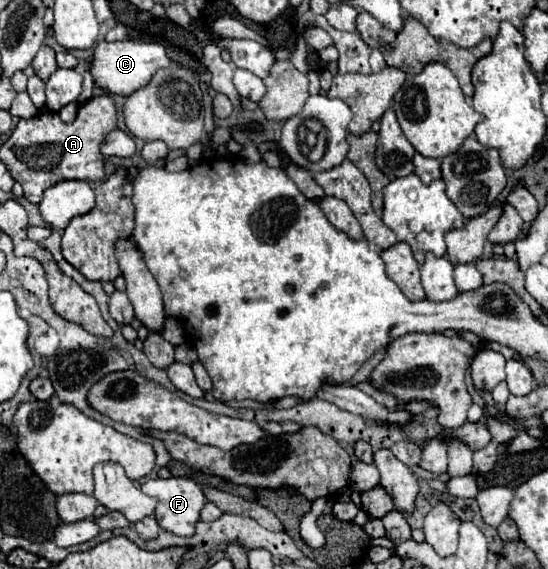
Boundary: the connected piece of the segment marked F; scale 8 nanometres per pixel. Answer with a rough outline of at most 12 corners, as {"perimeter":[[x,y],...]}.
{"perimeter":[[154,479],[162,529],[194,535],[206,497],[192,479]]}

